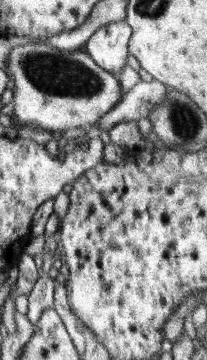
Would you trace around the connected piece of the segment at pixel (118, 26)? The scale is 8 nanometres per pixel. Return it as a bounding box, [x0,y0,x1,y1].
[83,20,131,75]

